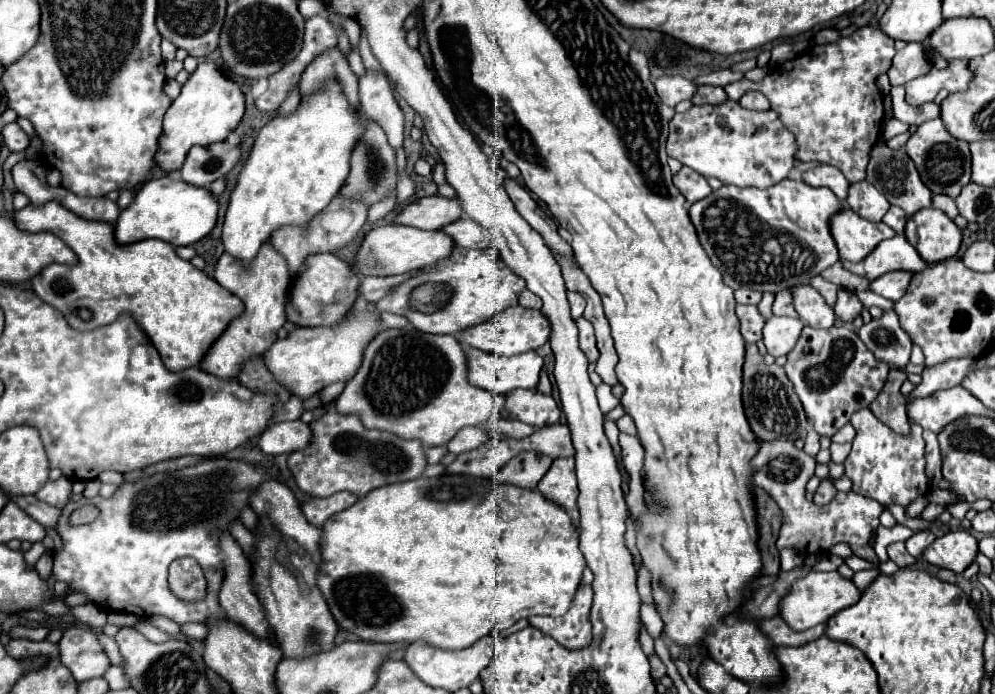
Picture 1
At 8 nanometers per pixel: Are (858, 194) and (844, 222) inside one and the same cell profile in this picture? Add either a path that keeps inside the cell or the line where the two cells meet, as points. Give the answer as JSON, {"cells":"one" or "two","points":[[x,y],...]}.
{"cells":"two","points":[[847,207],[851,208],[855,213],[857,213],[857,215],[860,215],[861,217],[863,217],[863,219],[866,219],[867,221],[882,222]]}

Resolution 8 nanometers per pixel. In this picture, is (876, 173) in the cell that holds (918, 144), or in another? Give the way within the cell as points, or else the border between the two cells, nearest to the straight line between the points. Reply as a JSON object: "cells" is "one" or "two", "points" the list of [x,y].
{"cells":"two","points":[[904,147],[909,157],[912,157],[912,160],[915,162],[923,183],[930,189],[932,194]]}

